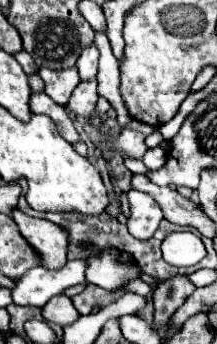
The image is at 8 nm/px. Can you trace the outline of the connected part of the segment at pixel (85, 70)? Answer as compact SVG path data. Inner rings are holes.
M95 44L81 52L81 58L77 60L77 70L79 70L79 76L83 82L97 76L97 58L99 58L99 52L97 52Z

